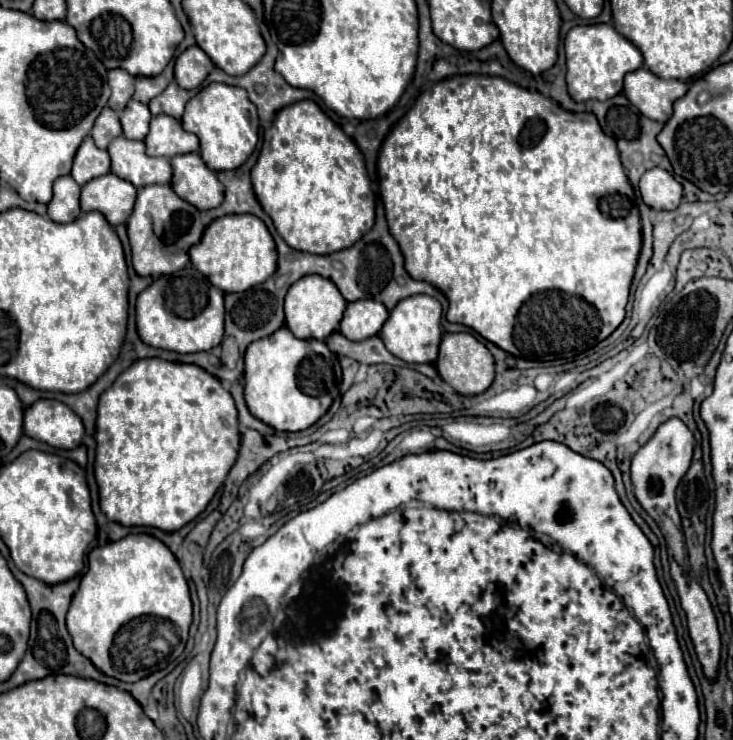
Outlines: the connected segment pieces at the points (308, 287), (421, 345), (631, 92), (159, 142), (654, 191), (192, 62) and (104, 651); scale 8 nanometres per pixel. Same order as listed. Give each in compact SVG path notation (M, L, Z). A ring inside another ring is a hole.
M306 275L296 281L286 295L284 311L286 311L286 327L298 339L320 339L324 341L332 331L338 329L340 319L346 309L346 299L340 295L338 287L320 275Z
M412 295L408 299L402 299L390 311L390 317L380 331L380 339L384 339L384 345L388 347L388 351L392 351L392 355L396 355L406 363L434 365L438 359L438 345L442 339L440 319L442 319L442 305L436 299L432 299L430 295Z
M640 67L626 75L624 95L648 119L666 123L672 117L672 103L684 97L688 85L676 79L660 79L650 69Z
M158 115L152 119L150 133L144 143L146 143L148 155L160 155L160 157L168 157L168 159L174 155L194 153L200 147L196 135L184 131L180 121L168 117L168 115Z
M652 167L642 175L640 193L644 203L658 211L676 209L682 201L682 185L662 167Z
M188 47L174 65L174 77L176 83L184 89L196 89L202 85L202 81L208 77L208 73L214 69L214 63L208 59L208 55L198 47Z
M144 533L126 535L120 541L90 551L88 571L82 577L66 615L66 625L74 639L74 647L88 657L98 671L126 683L134 683L152 675L154 671L166 669L174 659L178 659L184 651L190 623L192 601L180 563L162 541Z

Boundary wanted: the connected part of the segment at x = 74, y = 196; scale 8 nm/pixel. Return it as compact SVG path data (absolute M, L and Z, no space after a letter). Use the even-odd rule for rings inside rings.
M70 175L56 179L54 199L48 203L48 217L56 223L72 223L80 213L80 185Z

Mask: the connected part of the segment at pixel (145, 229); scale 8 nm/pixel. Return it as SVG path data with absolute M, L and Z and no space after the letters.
M146 185L138 191L134 211L126 223L132 245L132 265L142 277L160 277L180 271L190 263L188 249L200 243L204 223L200 211L180 199L170 185Z

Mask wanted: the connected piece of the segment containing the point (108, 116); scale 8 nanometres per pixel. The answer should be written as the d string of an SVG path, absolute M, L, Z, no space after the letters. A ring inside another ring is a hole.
M106 107L106 109L100 113L100 117L96 119L96 125L94 125L94 129L92 129L92 137L94 137L94 141L96 141L96 147L106 149L108 143L110 143L114 137L118 137L118 135L122 135L120 117L118 117L116 111L112 111L110 107Z

